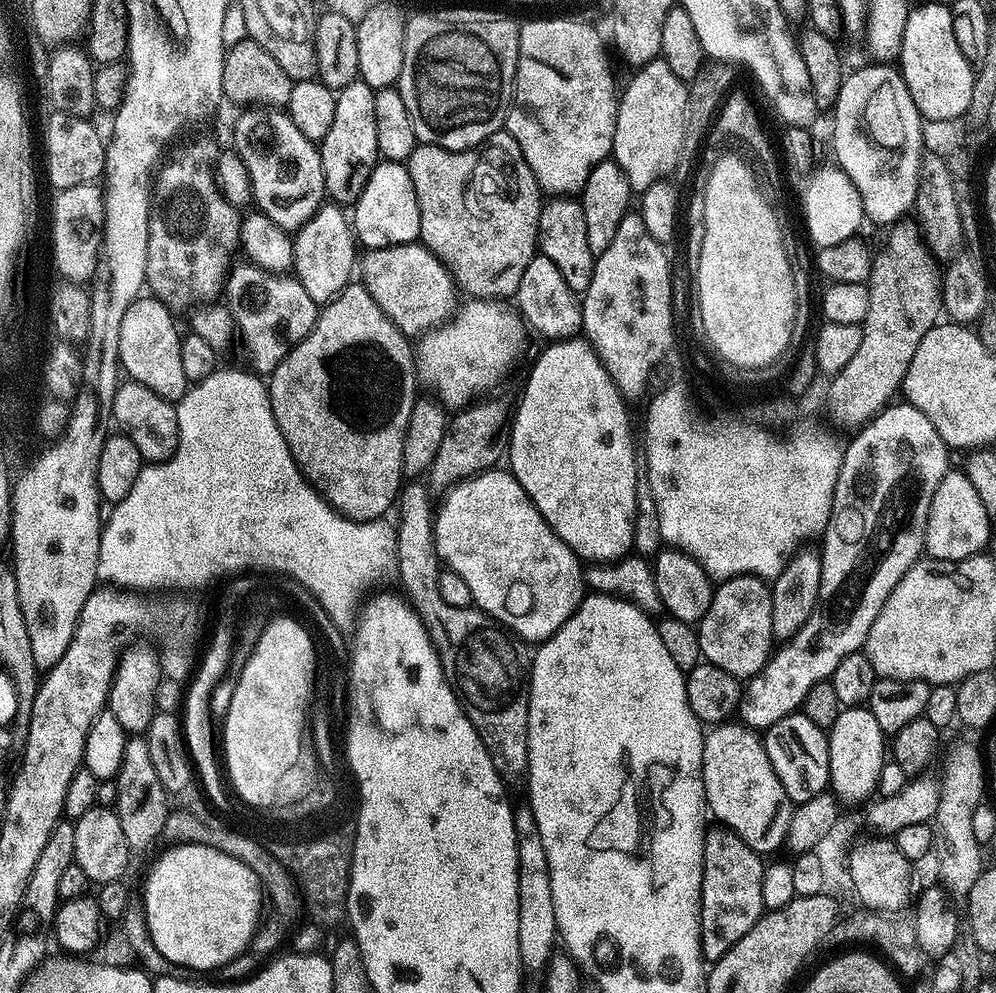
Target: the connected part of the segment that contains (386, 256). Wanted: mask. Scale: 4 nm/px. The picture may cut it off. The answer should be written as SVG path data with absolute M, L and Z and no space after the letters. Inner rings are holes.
M417 242L374 248L365 256L368 257L362 260L362 283L403 336L423 337L443 328L453 319L458 308L456 281L452 279L448 267L430 249Z

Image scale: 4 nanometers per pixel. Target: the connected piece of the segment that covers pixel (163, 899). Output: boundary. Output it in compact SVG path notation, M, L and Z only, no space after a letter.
M173 843L152 864L144 880L144 911L149 938L158 954L181 970L193 968L196 972L211 973L235 956L246 951L256 933L260 916L262 891L255 874L242 862L210 846Z

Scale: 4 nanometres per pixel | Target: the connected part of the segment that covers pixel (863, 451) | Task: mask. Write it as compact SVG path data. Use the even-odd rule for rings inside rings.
M896 402L885 408L853 436L856 437L849 442L848 448L843 449L826 536L852 548L853 554L864 560L876 559L872 564L872 573L851 572L848 568L832 573L836 564L832 561L831 550L823 547L819 549L822 582L814 614L810 614L806 626L802 626L773 651L764 669L743 685L738 720L747 729L769 728L774 726L774 722L797 711L814 685L823 684L831 678L838 662L842 662L846 654L861 651L870 634L870 626L874 626L874 618L878 618L886 598L890 598L894 586L898 586L900 579L925 555L924 535L928 525L930 502L934 498L934 490L938 490L942 478L950 470L948 443L940 437L938 430L934 430L934 422L930 422L930 418L922 414L922 410L907 402Z

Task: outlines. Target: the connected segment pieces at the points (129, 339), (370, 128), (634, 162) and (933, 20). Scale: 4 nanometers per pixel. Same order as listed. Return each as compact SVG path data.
M151 294L141 295L126 310L122 318L122 334L118 334L120 367L127 379L142 382L150 386L154 394L162 398L179 402L190 387L190 381L182 370L182 350L180 349L181 329L176 329L176 320L172 317L173 309L164 301Z
M359 78L350 82L350 86L339 89L336 92L334 122L330 125L326 138L318 144L325 193L341 206L355 205L380 156L378 133L374 123L375 97L376 89Z
M662 58L651 60L648 64L641 64L635 69L632 81L623 86L616 105L616 129L612 143L611 159L626 174L628 185L633 193L639 194L649 188L654 182L665 179L675 173L676 165L681 163L685 155L684 136L688 132L688 94L689 85L666 66Z
M920 4L909 11L898 57L898 71L925 121L956 120L972 107L973 65L958 50L952 9L945 4Z

